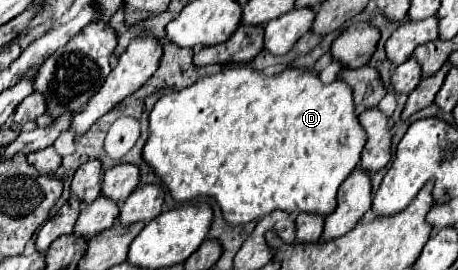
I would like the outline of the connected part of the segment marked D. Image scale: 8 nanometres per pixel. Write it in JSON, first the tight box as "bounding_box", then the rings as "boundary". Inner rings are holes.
{"bounding_box":[143,66,365,228],"boundary":[[[243,66],[243,68],[219,72],[215,76],[205,76],[181,92],[171,92],[171,94],[165,94],[163,98],[159,98],[155,102],[151,114],[149,114],[149,138],[143,146],[143,160],[149,164],[149,168],[155,172],[155,176],[163,182],[163,186],[169,190],[169,194],[175,202],[191,202],[191,200],[197,200],[201,196],[213,198],[223,212],[225,224],[235,228],[235,226],[243,226],[247,222],[259,220],[267,214],[271,214],[273,210],[295,210],[297,206],[299,206],[299,212],[305,212],[305,214],[321,214],[321,216],[331,214],[337,206],[335,196],[337,196],[341,182],[359,164],[363,144],[365,144],[365,132],[361,130],[359,120],[355,116],[353,92],[345,82],[335,80],[331,84],[323,84],[317,78],[317,74],[313,74],[313,72],[299,74],[299,70],[295,70],[295,68],[287,68],[281,74],[269,78],[263,72],[257,72],[253,68]]]}

